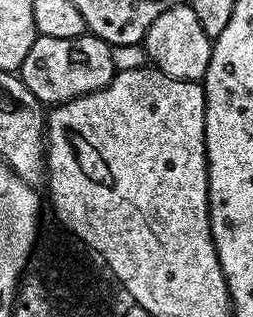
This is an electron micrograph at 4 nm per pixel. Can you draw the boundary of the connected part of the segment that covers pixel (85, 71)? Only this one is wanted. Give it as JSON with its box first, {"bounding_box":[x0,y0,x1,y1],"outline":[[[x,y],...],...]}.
{"bounding_box":[17,32,116,104],"outline":[[[90,32],[76,38],[39,34],[33,48],[29,48],[29,56],[17,71],[19,77],[27,83],[29,92],[33,92],[33,96],[47,104],[68,102],[97,92],[105,88],[105,84],[109,84],[116,72],[111,47],[105,40]]]}

